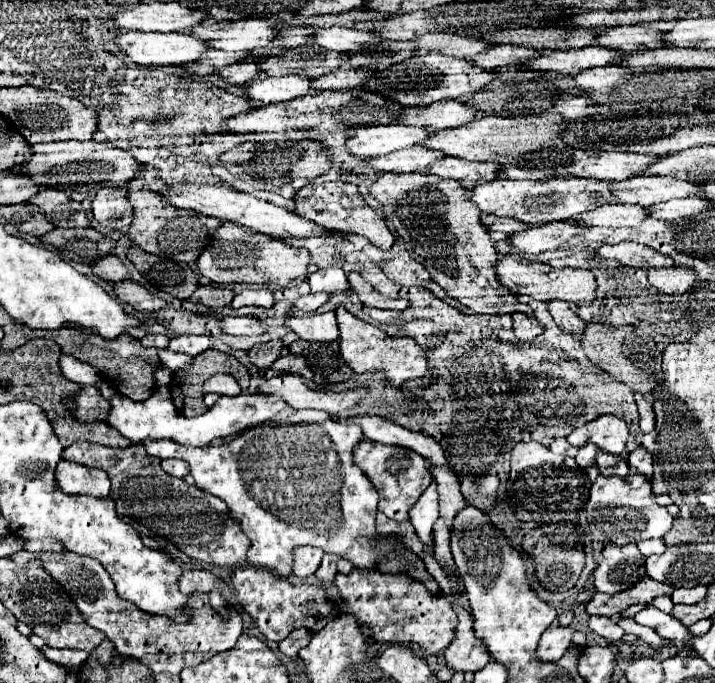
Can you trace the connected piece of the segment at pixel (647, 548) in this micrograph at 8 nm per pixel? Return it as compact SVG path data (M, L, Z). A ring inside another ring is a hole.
M660 539L644 540L637 543L640 553L648 557L653 554L662 554L666 550L666 546ZM660 548L660 550L658 550Z

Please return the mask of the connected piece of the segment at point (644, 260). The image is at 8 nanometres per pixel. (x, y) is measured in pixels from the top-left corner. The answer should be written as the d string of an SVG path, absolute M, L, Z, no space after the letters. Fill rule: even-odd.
M620 242L614 246L604 244L596 250L596 256L604 260L616 260L620 266L630 266L630 268L656 268L656 266L674 264L672 258L662 256L648 246L634 244L634 242Z

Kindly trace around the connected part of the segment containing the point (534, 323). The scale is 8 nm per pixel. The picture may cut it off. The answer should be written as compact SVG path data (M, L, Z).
M512 314L514 320L514 334L520 342L532 342L536 336L540 336L544 332L544 326L534 318L534 316L526 316L526 314Z

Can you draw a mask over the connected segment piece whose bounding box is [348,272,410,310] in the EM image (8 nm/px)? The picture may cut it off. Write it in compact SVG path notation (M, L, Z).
M358 272L348 274L350 286L352 290L358 294L360 302L364 306L374 306L374 308L392 308L392 310L404 310L410 306L410 302L406 298L386 298L380 292L376 292Z

